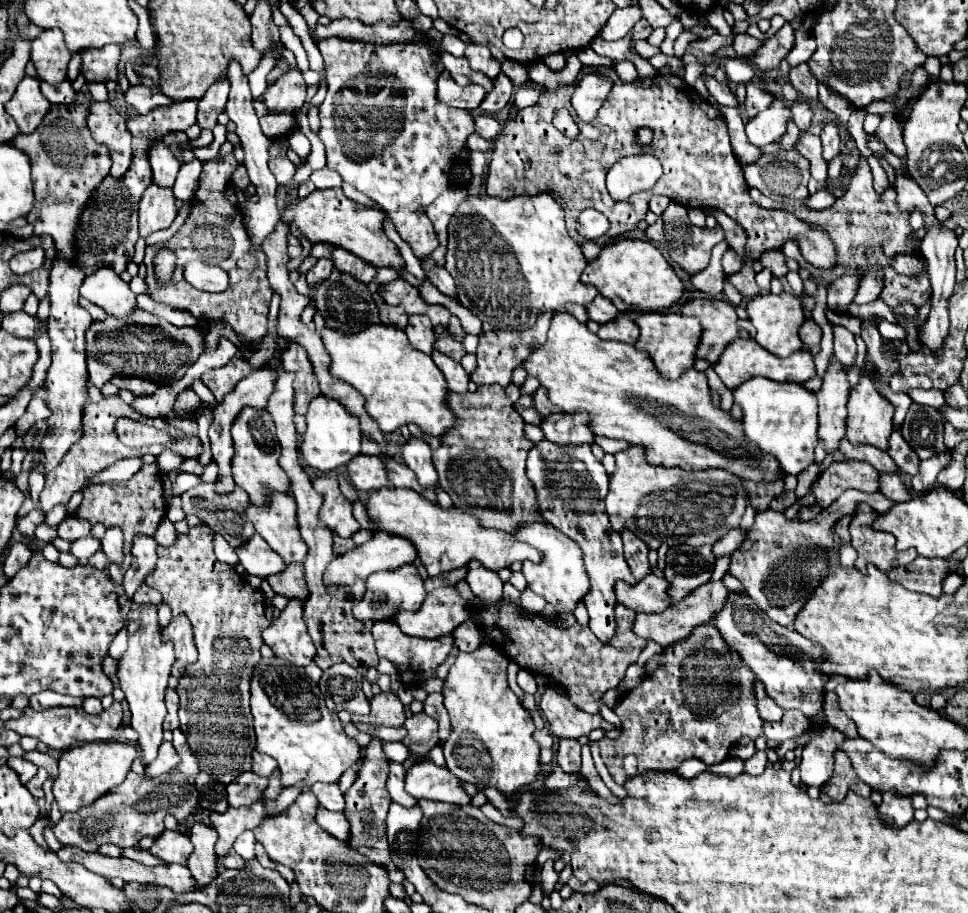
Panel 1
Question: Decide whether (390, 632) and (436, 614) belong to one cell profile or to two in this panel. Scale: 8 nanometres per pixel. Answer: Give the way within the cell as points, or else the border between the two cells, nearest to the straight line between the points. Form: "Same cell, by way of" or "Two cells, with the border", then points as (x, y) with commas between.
Two cells, with the border (394, 620), (396, 625), (406, 635), (410, 635), (413, 638), (419, 637), (432, 640), (442, 637), (442, 635), (453, 634)

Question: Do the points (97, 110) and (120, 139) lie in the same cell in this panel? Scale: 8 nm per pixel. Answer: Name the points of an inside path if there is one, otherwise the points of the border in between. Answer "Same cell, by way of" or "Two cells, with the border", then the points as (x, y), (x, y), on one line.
Same cell, by way of (105, 124)

